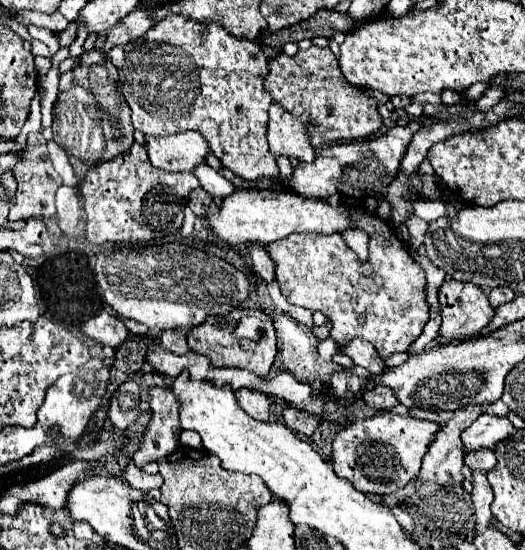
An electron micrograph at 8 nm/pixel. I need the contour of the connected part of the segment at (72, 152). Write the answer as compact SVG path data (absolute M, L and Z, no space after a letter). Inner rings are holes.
M97 49L83 53L79 59L81 67L59 79L59 95L53 105L53 135L55 143L65 149L81 185L91 167L129 151L135 139L131 111L119 91L119 77L111 59Z

